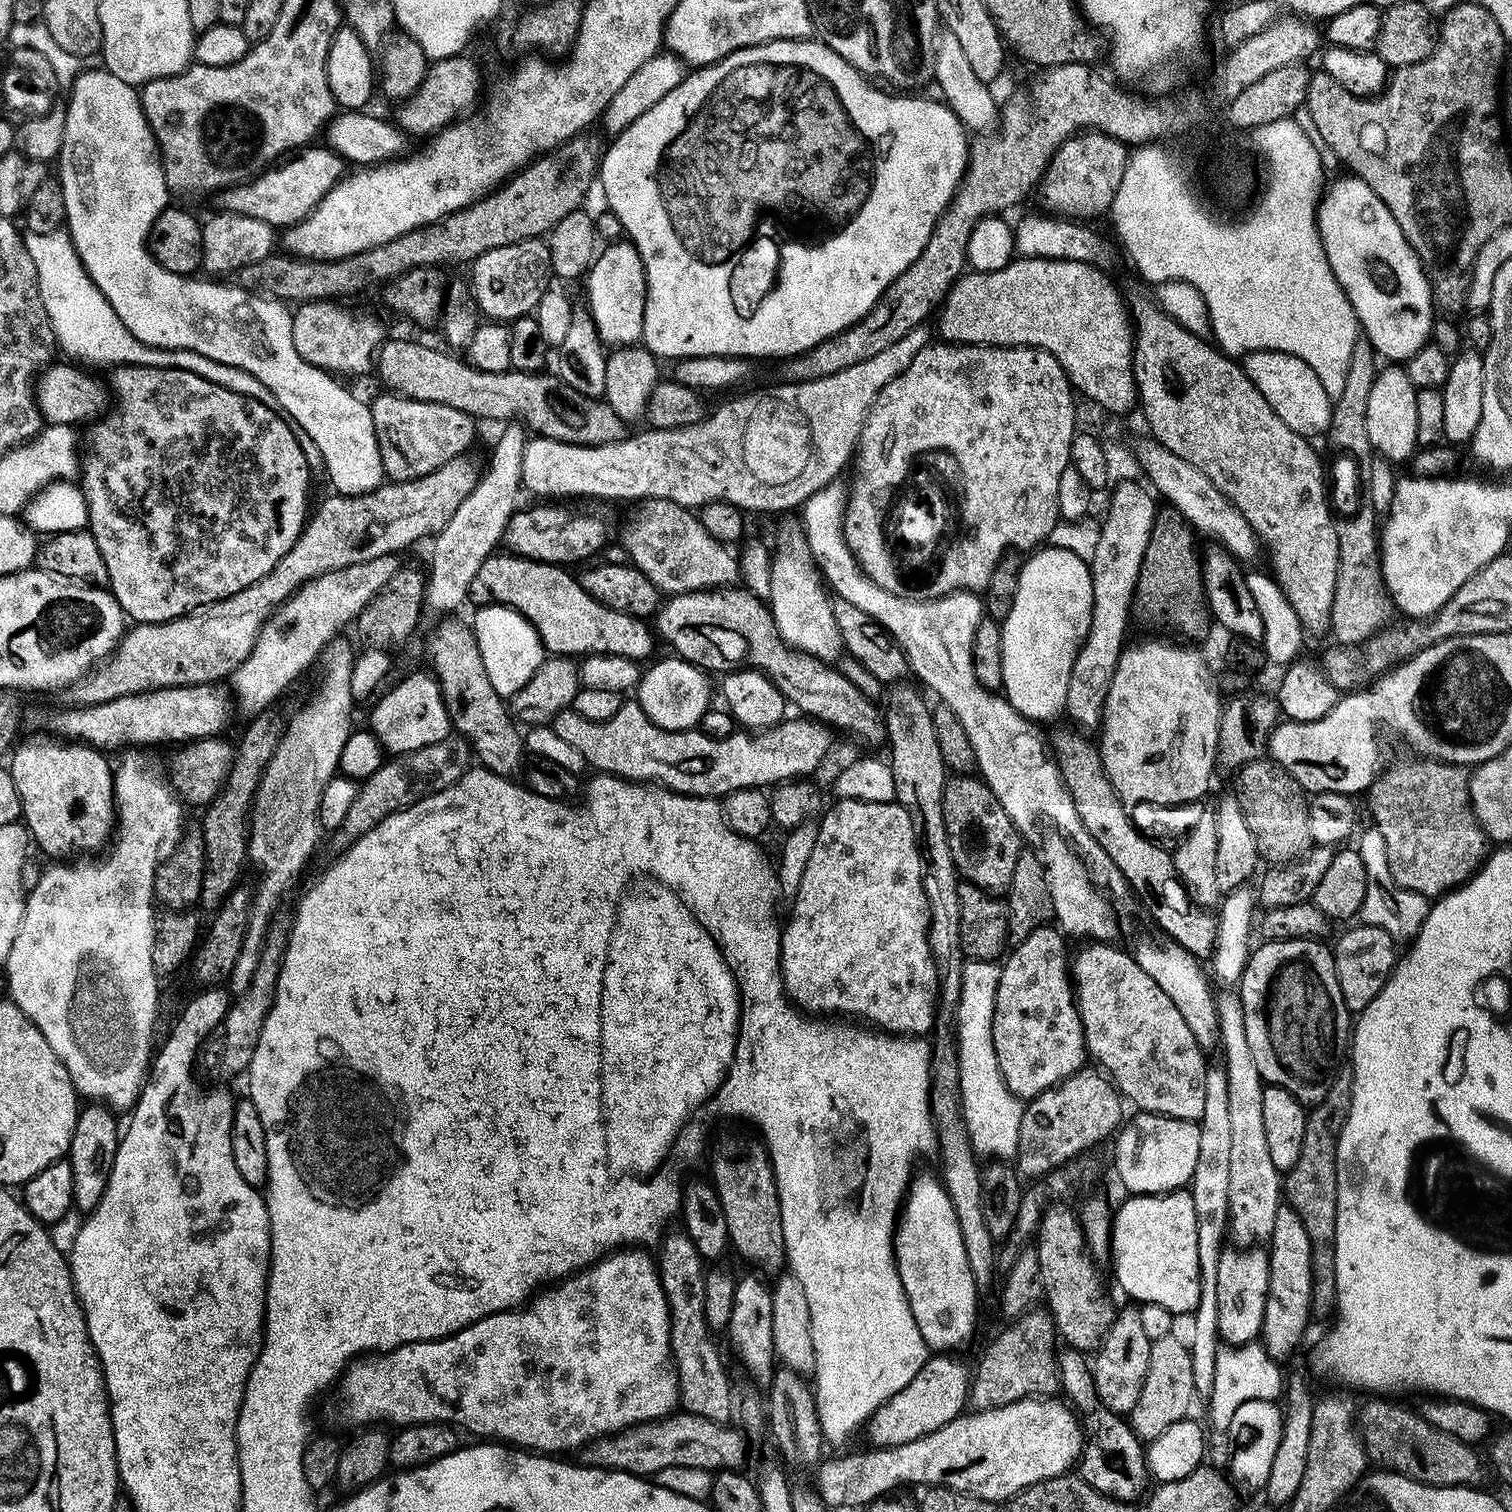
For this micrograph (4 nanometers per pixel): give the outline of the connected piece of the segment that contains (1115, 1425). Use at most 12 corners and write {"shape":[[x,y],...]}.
{"shape":[[1115,1412],[1090,1413],[1078,1475],[1135,1502],[1150,1473],[1145,1445]]}

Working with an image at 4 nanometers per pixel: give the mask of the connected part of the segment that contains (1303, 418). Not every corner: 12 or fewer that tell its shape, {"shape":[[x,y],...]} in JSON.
{"shape":[[1245,353],[1240,365],[1305,438],[1332,422],[1332,398],[1296,355]]}

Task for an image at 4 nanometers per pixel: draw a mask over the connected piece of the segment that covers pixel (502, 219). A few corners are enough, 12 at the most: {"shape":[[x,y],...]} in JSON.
{"shape":[[567,140],[434,224],[344,260],[273,254],[234,274],[293,305],[547,237],[597,179]]}

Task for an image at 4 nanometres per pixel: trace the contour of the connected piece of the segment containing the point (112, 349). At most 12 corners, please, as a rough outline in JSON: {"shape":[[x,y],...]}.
{"shape":[[67,234],[23,238],[59,351],[84,366],[200,368],[135,340]]}

